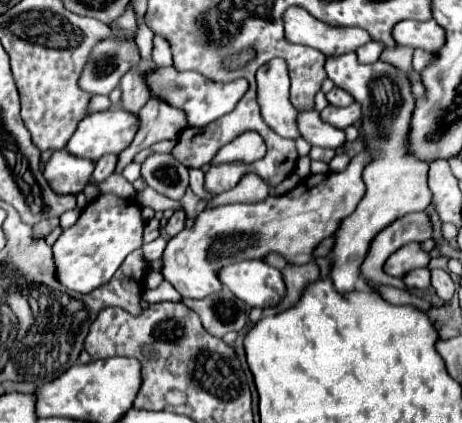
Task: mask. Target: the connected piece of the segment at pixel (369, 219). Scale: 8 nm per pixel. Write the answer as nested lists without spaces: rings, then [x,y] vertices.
[[[356,53],[326,59],[326,73],[336,87],[348,91],[354,101],[362,105],[360,133],[370,155],[370,163],[364,167],[362,173],[366,193],[356,211],[338,225],[330,255],[330,279],[334,283],[334,289],[338,293],[350,293],[356,289],[356,281],[360,279],[360,265],[368,255],[374,235],[408,213],[424,211],[430,205],[432,193],[428,189],[428,163],[414,157],[414,153],[410,153],[408,149],[410,121],[416,107],[410,77],[384,61],[362,65],[358,63]]]

